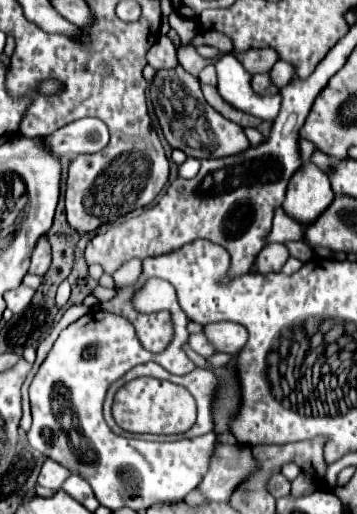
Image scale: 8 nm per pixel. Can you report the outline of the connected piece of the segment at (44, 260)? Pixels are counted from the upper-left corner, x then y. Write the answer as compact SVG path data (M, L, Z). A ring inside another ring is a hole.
M41 237L39 243L35 245L35 251L31 255L31 267L29 273L33 275L45 275L51 265L51 247L47 243L47 237Z

